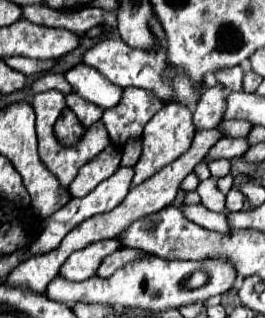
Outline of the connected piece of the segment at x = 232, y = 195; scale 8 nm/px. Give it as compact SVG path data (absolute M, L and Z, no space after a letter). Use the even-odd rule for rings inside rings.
M233 187L226 195L226 208L227 210L233 210L237 212L237 207L243 205L242 193L236 188Z

